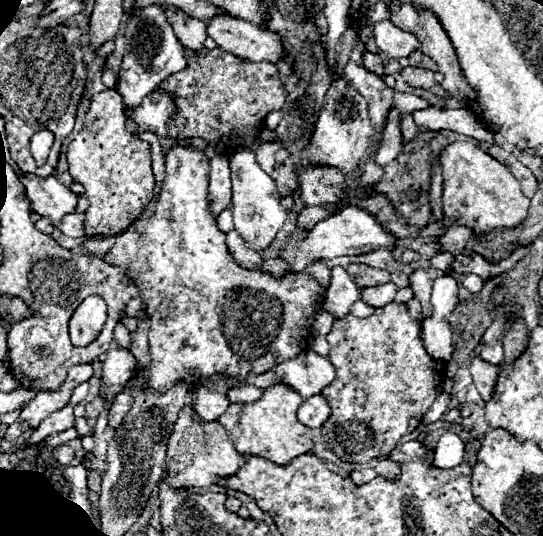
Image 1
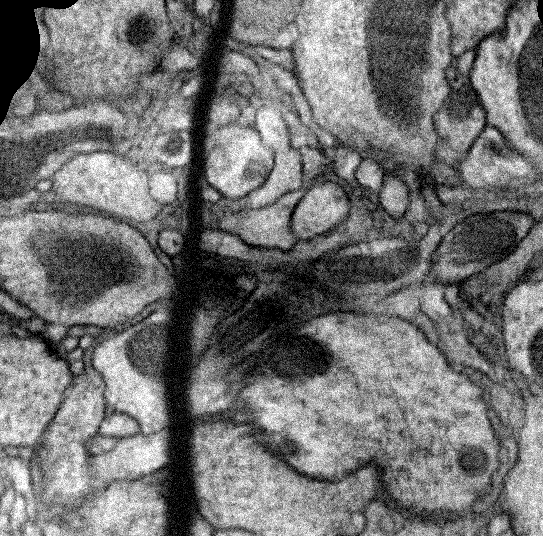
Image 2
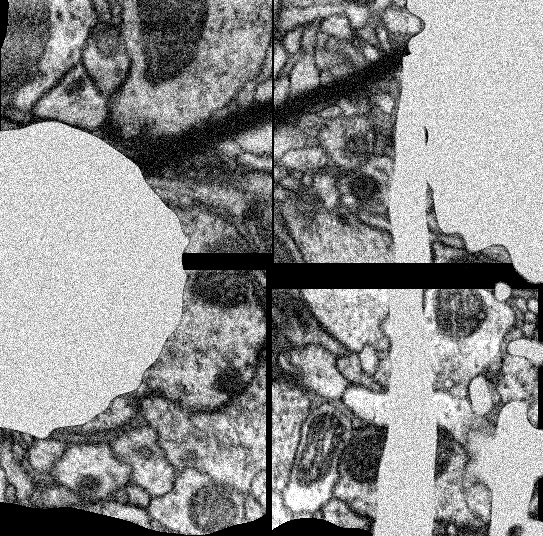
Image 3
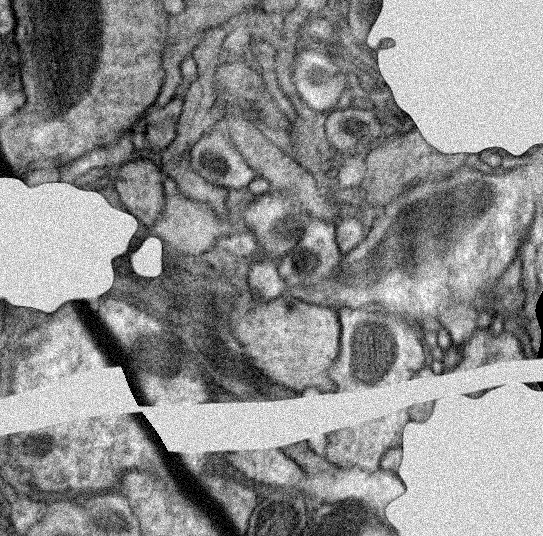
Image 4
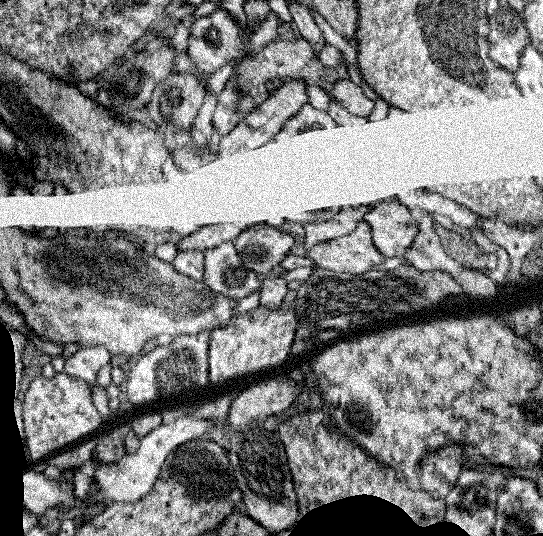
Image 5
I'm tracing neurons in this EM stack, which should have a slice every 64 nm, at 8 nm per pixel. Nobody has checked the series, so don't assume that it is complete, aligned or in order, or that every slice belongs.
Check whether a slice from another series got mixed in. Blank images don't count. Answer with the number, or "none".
1

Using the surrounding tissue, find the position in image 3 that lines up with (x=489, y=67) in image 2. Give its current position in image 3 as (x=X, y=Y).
(x=77, y=2)

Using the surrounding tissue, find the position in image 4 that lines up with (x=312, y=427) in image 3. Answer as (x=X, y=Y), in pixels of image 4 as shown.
(x=261, y=517)

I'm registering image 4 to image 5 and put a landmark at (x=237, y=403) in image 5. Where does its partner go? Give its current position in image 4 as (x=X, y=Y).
(x=298, y=471)

